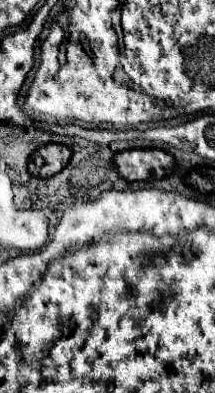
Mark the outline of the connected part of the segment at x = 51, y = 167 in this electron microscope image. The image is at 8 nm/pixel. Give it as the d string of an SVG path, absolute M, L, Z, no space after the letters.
M49 143L49 145L43 145L39 147L29 163L27 163L27 169L31 175L35 177L51 177L55 173L59 173L71 159L71 149L67 145L55 145L55 143Z

